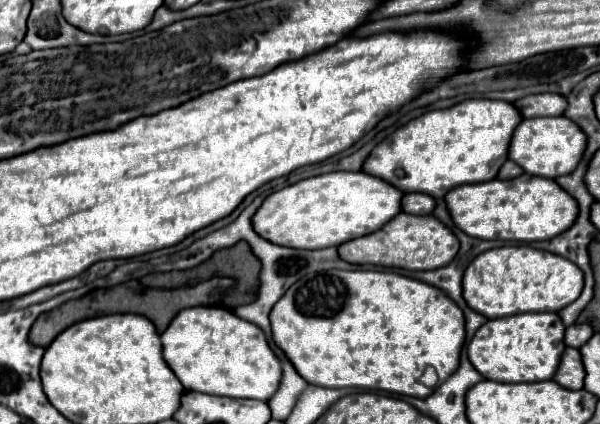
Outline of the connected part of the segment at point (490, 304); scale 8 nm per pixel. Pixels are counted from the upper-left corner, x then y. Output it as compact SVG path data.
M506 245L480 253L464 273L464 299L488 319L508 317L526 311L560 311L582 293L584 277L578 265L566 257L528 245Z

